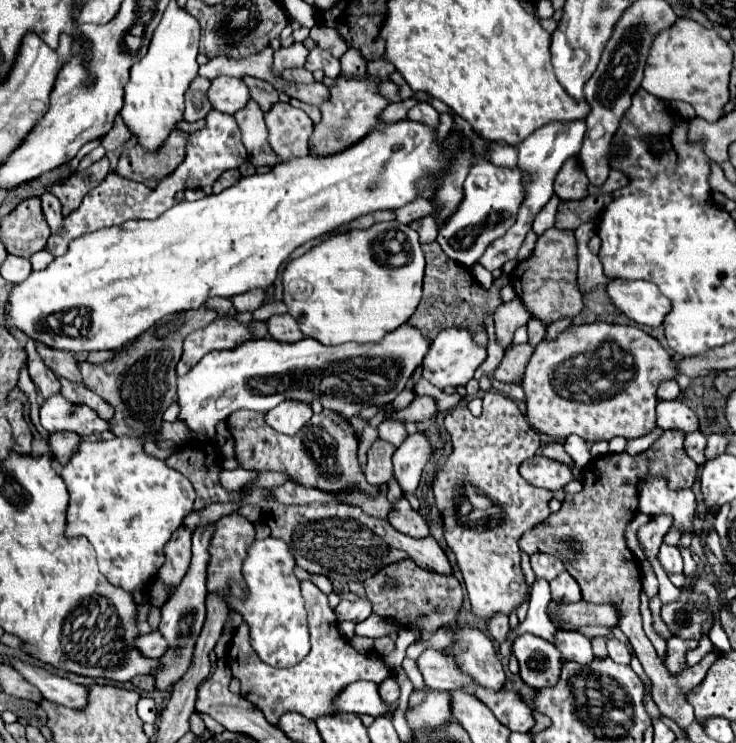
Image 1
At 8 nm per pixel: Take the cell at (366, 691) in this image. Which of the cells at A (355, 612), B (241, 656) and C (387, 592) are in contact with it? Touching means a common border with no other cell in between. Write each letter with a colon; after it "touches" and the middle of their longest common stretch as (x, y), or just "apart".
A: apart
B: touches (348, 685)
C: apart

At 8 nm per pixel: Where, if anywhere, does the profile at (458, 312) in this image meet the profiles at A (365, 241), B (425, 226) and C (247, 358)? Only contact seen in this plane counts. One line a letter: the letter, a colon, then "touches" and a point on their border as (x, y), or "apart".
A: touches (422, 282)
B: touches (427, 242)
C: touches (420, 329)

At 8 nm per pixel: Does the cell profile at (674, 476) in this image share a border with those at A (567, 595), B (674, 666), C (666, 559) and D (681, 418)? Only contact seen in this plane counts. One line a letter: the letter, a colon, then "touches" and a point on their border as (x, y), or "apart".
A: touches (576, 582)
B: touches (672, 672)
C: apart
D: touches (678, 429)

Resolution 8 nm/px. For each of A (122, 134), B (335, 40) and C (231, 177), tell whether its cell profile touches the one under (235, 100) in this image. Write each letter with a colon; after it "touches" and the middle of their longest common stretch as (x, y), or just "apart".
A: apart
B: apart
C: apart

